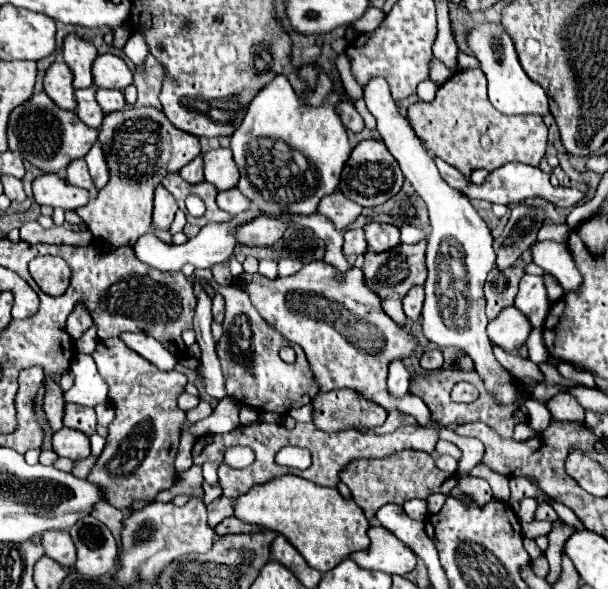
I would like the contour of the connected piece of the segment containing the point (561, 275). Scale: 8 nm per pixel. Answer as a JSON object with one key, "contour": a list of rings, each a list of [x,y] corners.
{"contour":[[[537,242],[531,246],[533,252],[533,262],[537,266],[541,266],[543,270],[547,270],[549,274],[553,274],[563,292],[577,292],[583,284],[583,276],[575,266],[573,254],[569,252],[567,244],[559,244],[559,242]]]}

